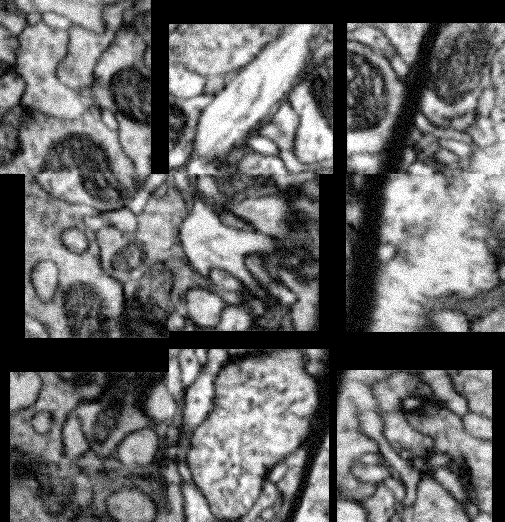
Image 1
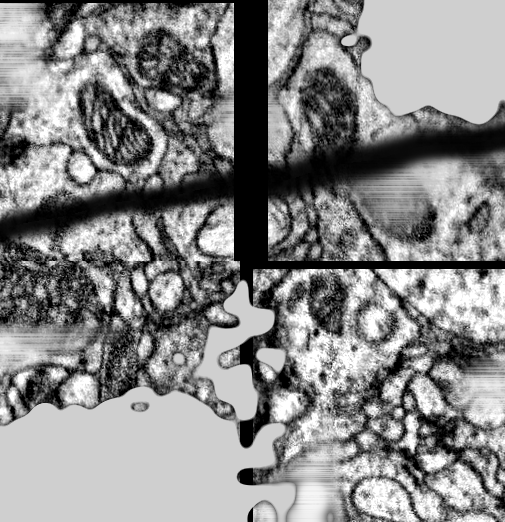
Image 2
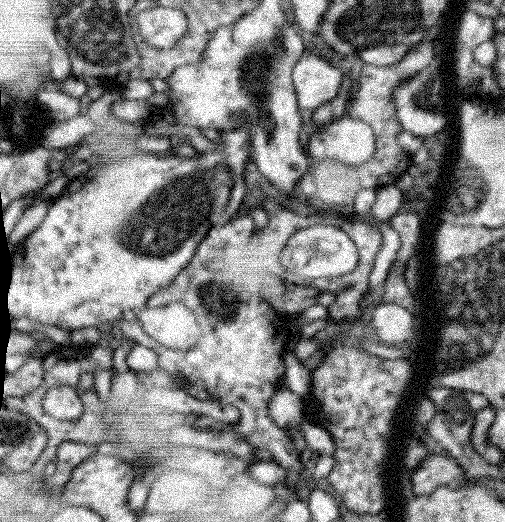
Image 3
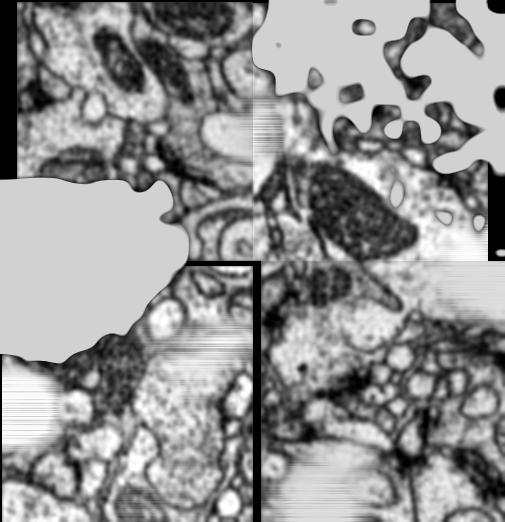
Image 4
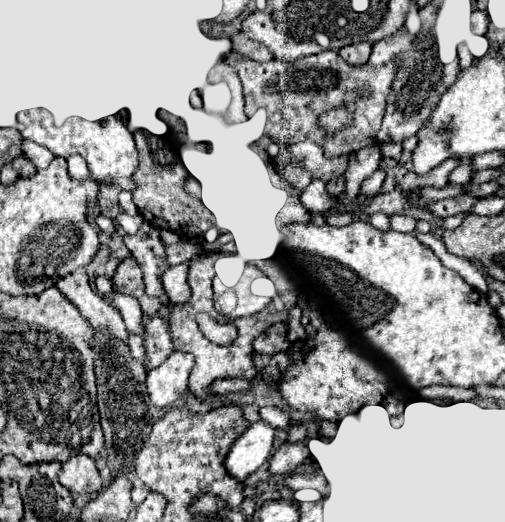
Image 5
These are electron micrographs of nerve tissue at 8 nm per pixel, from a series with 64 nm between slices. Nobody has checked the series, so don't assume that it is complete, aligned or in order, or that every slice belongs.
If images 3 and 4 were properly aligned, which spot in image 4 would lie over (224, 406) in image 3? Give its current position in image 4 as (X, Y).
(326, 400)

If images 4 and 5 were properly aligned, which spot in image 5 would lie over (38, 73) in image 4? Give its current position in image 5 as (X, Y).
(15, 140)

